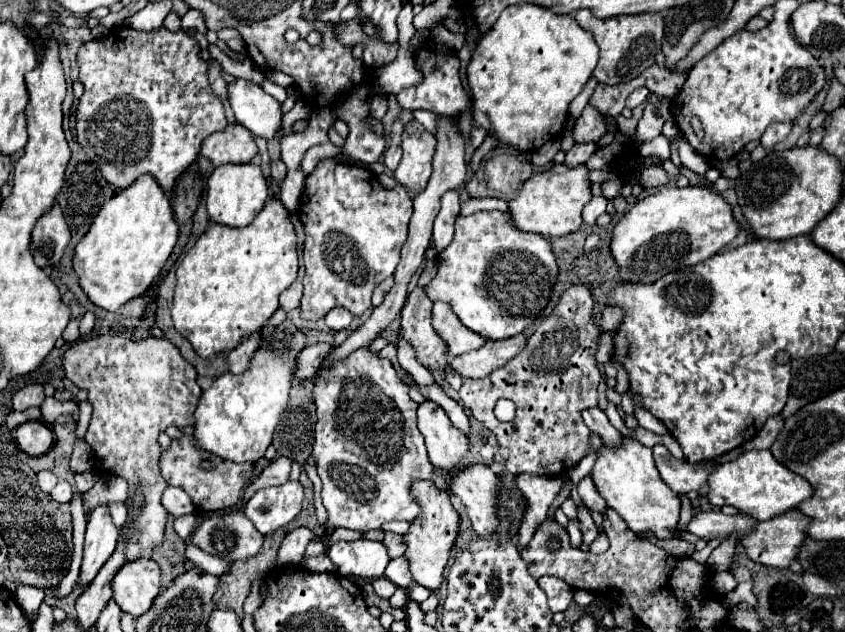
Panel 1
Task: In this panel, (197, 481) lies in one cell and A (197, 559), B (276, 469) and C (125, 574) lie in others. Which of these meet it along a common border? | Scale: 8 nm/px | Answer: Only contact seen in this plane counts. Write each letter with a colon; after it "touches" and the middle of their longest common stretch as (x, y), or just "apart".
A: apart
B: touches (244, 490)
C: apart

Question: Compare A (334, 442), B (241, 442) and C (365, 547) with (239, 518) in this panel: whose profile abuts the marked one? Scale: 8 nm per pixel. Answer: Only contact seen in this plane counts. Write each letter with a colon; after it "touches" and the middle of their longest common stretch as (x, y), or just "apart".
A: apart
B: apart
C: apart

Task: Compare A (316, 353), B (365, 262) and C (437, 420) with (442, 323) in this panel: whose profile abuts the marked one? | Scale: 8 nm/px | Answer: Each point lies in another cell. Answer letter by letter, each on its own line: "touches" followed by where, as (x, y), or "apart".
A: apart
B: apart
C: apart

